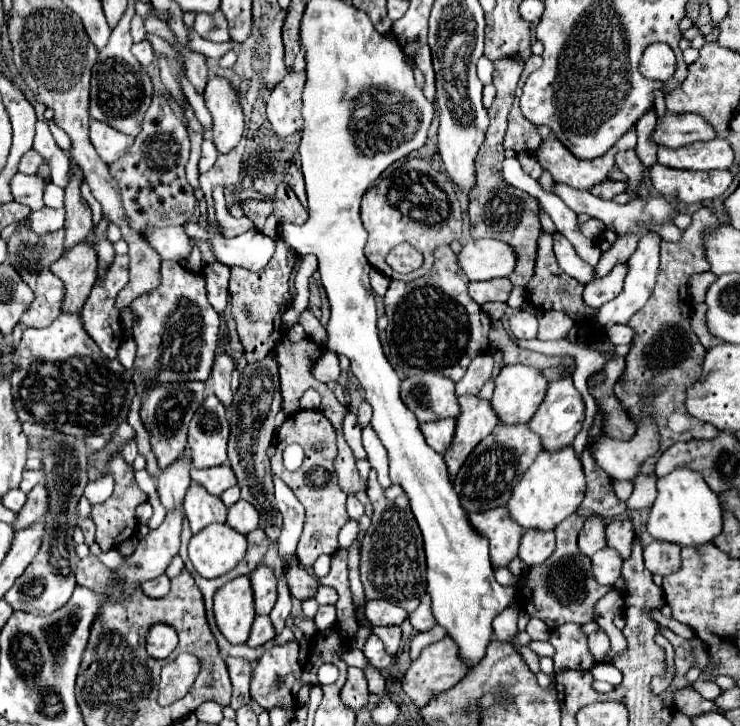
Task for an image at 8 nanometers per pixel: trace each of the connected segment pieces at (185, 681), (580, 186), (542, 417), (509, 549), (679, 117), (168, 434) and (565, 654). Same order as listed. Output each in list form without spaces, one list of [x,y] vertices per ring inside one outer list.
[[[179,654],[177,658],[169,660],[165,668],[161,670],[161,682],[159,682],[159,698],[157,702],[161,706],[169,706],[177,700],[181,700],[193,686],[197,674],[199,674],[199,660],[193,654]]]
[[[633,128],[633,132],[629,132],[627,136],[621,136],[619,142],[617,142],[607,154],[603,154],[603,156],[599,156],[599,158],[593,158],[593,160],[581,160],[581,158],[573,156],[573,154],[571,154],[571,152],[569,152],[569,150],[555,138],[555,136],[549,136],[547,140],[543,140],[541,148],[537,148],[535,154],[537,154],[539,164],[541,164],[545,170],[551,172],[551,176],[553,176],[555,182],[567,184],[567,186],[577,188],[577,190],[589,190],[589,188],[597,186],[599,182],[603,182],[603,180],[609,176],[611,168],[615,166],[615,154],[621,152],[621,150],[635,148],[635,144],[637,144],[637,136],[635,136],[635,128]]]
[[[563,378],[563,380],[555,380],[549,384],[547,396],[545,396],[543,404],[539,406],[539,410],[535,412],[535,416],[531,418],[529,428],[541,436],[545,450],[559,450],[573,442],[573,438],[579,434],[583,422],[585,422],[585,402],[583,402],[581,394],[577,392],[573,380]]]
[[[499,506],[487,512],[469,512],[471,526],[485,534],[491,542],[491,564],[507,566],[519,550],[519,540],[523,536],[523,528],[511,520],[507,506]]]
[[[667,114],[661,122],[657,122],[657,128],[653,132],[653,140],[657,144],[679,148],[693,142],[713,140],[717,136],[715,128],[699,116],[699,114]]]
[[[205,382],[165,384],[159,388],[151,388],[147,396],[143,396],[141,418],[145,428],[151,434],[151,446],[153,446],[153,452],[157,454],[159,468],[165,468],[167,464],[171,464],[187,448],[187,426],[203,400],[205,400]]]
[[[563,624],[561,628],[551,632],[549,642],[555,646],[555,672],[563,670],[589,670],[595,660],[591,658],[591,652],[587,648],[587,636],[581,634],[579,626],[575,624]]]

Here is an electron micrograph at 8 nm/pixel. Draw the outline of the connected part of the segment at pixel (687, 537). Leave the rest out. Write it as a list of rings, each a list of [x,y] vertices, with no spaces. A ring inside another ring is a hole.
[[[675,470],[657,480],[657,500],[651,506],[651,514],[647,520],[647,532],[661,542],[671,542],[679,546],[699,548],[703,544],[713,542],[723,530],[723,510],[717,494],[705,484],[699,472],[691,470]]]

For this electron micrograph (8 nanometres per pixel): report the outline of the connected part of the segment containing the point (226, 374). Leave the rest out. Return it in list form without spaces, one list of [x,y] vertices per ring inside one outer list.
[[[221,352],[221,354],[215,356],[215,364],[213,364],[213,370],[211,370],[213,392],[225,404],[225,408],[229,408],[229,404],[231,404],[229,380],[231,380],[231,372],[233,370],[235,370],[235,364],[233,364],[233,360],[231,360],[229,354]]]

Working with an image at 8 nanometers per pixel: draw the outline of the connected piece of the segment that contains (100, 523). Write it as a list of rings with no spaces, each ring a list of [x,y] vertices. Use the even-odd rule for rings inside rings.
[[[115,454],[111,460],[109,460],[109,466],[106,467],[104,472],[95,470],[92,466],[88,468],[88,477],[90,480],[94,480],[94,475],[113,474],[115,476],[115,490],[113,494],[103,502],[103,504],[95,504],[91,506],[91,518],[95,520],[97,524],[97,536],[95,536],[95,542],[101,546],[103,552],[109,552],[113,548],[119,548],[119,544],[125,540],[125,538],[131,538],[135,532],[137,532],[137,518],[135,518],[135,508],[147,500],[147,494],[137,486],[135,478],[133,478],[133,470],[125,464],[123,456],[121,454]]]

